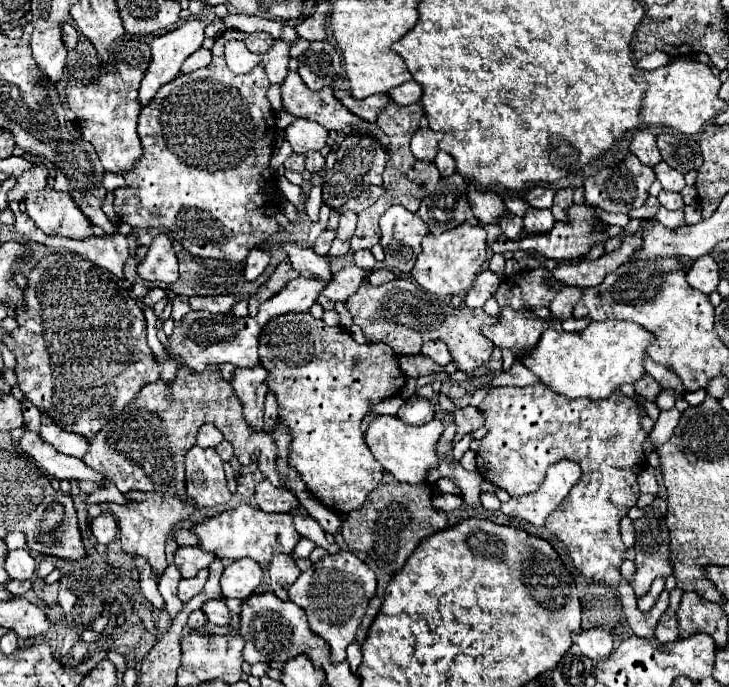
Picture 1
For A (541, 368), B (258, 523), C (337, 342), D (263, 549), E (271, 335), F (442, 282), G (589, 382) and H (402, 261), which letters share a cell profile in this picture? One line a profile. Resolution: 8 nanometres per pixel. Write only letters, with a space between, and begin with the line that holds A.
A G
B D
C E
F
H

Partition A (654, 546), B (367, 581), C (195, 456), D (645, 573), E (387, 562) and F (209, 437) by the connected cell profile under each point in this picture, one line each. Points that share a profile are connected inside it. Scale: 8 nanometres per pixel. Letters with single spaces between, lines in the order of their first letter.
A D
B
C
E
F

